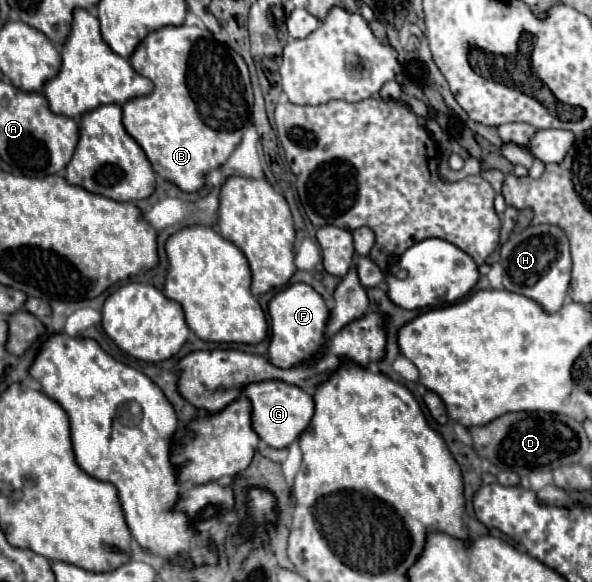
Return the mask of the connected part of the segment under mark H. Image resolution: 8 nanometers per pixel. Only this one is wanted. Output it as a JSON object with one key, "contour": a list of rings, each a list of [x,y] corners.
{"contour":[[[530,225],[524,231],[512,233],[500,249],[500,265],[504,267],[504,287],[538,301],[548,313],[556,313],[568,293],[570,283],[570,243],[558,225]]]}

